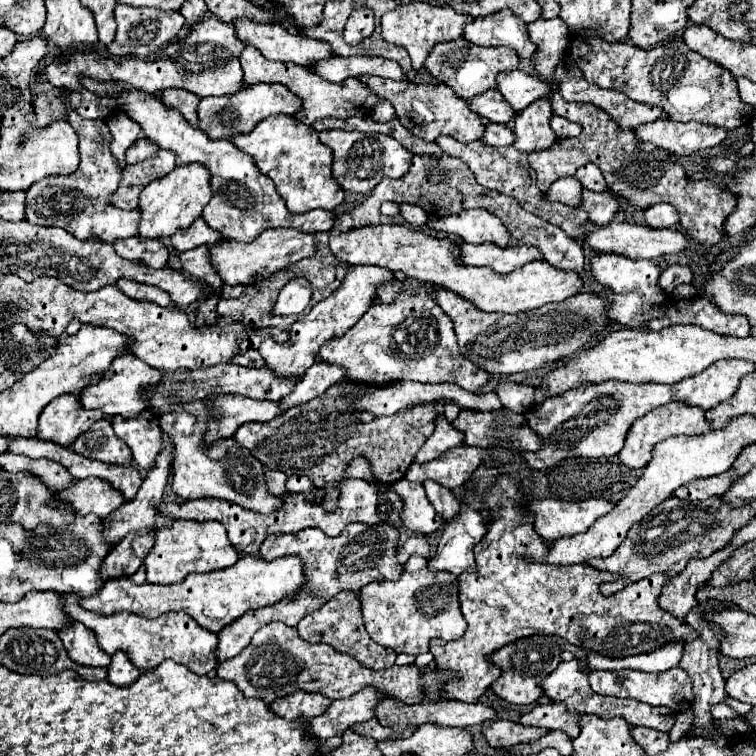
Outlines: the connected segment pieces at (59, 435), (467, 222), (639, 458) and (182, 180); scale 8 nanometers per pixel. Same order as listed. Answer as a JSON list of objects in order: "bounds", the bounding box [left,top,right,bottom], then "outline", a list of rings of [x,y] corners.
[{"bounds":[37,394,103,446],"outline":[[[77,394],[57,396],[39,416],[37,438],[51,440],[61,446],[69,446],[75,436],[85,432],[93,422],[101,420],[103,414],[89,416],[89,412],[81,406]]]},{"bounds":[429,210,509,248],"outline":[[[465,210],[455,216],[431,216],[429,226],[439,232],[461,236],[469,244],[497,244],[501,248],[509,246],[509,232],[505,224],[487,210]]]},{"bounds":[619,402,711,468],"outline":[[[669,402],[665,406],[659,406],[655,410],[651,410],[647,416],[639,418],[631,430],[627,432],[625,438],[625,446],[619,452],[619,458],[629,466],[629,468],[641,468],[651,460],[651,452],[655,448],[657,442],[675,436],[675,434],[701,434],[709,430],[711,420],[705,418],[705,410],[697,408],[697,406],[689,406],[689,404],[681,404],[681,402]]]},{"bounds":[139,164,211,238],"outline":[[[187,164],[171,170],[161,180],[149,182],[141,196],[139,196],[139,208],[143,212],[141,226],[139,226],[139,238],[161,238],[171,236],[179,228],[187,228],[197,216],[201,216],[203,206],[211,200],[211,172],[203,164]]]}]

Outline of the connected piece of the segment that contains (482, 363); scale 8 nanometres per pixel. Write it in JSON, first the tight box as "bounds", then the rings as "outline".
{"bounds":[437,290,615,376],"outline":[[[437,290],[437,304],[455,324],[459,350],[465,358],[469,358],[479,368],[487,370],[491,376],[495,374],[515,374],[543,368],[545,364],[553,364],[573,352],[589,346],[595,338],[603,338],[605,330],[609,330],[615,322],[609,320],[609,302],[601,294],[575,294],[563,302],[545,304],[537,310],[517,312],[517,314],[491,314],[481,312],[467,298],[451,292]]]}

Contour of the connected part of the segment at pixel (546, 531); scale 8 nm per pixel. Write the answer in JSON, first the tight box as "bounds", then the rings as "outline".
{"bounds":[527,498,613,542],"outline":[[[589,498],[583,502],[567,500],[533,500],[527,504],[535,512],[535,528],[539,536],[553,542],[563,536],[585,532],[597,518],[613,510],[613,502]]]}

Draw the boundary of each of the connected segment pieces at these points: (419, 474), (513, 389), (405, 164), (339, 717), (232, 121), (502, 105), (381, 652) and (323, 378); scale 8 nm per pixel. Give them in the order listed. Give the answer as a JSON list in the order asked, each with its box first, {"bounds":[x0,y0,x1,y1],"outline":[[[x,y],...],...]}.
[{"bounds":[405,446,487,490],"outline":[[[457,446],[431,462],[425,462],[425,464],[413,462],[409,466],[409,470],[405,472],[405,478],[409,482],[433,480],[433,482],[453,490],[471,476],[471,472],[479,466],[479,462],[483,460],[485,454],[487,452],[481,448]]]},{"bounds":[497,380,533,414],"outline":[[[497,380],[497,394],[499,400],[505,402],[505,408],[525,414],[533,402],[533,388],[525,386],[525,384],[517,384],[511,380]]]},{"bounds":[319,130,411,194],"outline":[[[327,130],[327,132],[319,132],[319,138],[323,144],[327,144],[333,150],[331,176],[347,192],[369,194],[383,178],[405,176],[411,166],[411,154],[397,140],[379,132],[363,134],[363,132],[347,132],[347,130]]]},{"bounds":[309,686,387,752],"outline":[[[365,686],[361,692],[349,696],[349,698],[341,698],[341,700],[333,700],[331,706],[327,708],[327,712],[323,712],[321,716],[309,720],[309,734],[317,736],[321,742],[321,752],[327,752],[331,748],[337,748],[337,744],[341,744],[341,736],[343,732],[353,726],[355,722],[363,722],[373,718],[375,706],[379,702],[383,702],[387,696],[383,692],[379,692],[373,686]]]},{"bounds":[197,84,303,140],"outline":[[[255,84],[243,88],[243,92],[231,94],[231,96],[207,96],[199,102],[197,114],[199,114],[199,128],[211,138],[211,140],[223,140],[237,134],[249,134],[261,120],[277,114],[297,114],[301,110],[303,102],[299,96],[289,92],[283,84]]]},{"bounds":[469,90,515,124],"outline":[[[489,90],[489,92],[481,94],[481,96],[475,96],[475,98],[469,102],[469,108],[471,108],[475,114],[487,118],[489,122],[499,122],[499,124],[507,124],[507,122],[511,122],[513,116],[515,116],[513,108],[511,108],[509,102],[501,96],[499,90]]]},{"bounds":[297,592,397,670],"outline":[[[339,592],[327,604],[323,604],[317,612],[307,614],[297,624],[297,632],[303,640],[331,644],[335,650],[351,654],[355,660],[359,660],[361,664],[365,664],[367,668],[373,668],[373,670],[391,668],[395,664],[395,658],[397,658],[397,652],[393,652],[393,648],[379,646],[367,634],[367,630],[363,626],[363,618],[361,618],[361,602],[353,592]]]},{"bounds":[285,360,345,408],"outline":[[[317,360],[313,364],[313,368],[309,368],[305,372],[305,376],[297,384],[297,388],[289,396],[285,396],[287,408],[293,408],[293,406],[299,406],[303,402],[309,402],[309,400],[317,398],[329,386],[339,382],[343,376],[345,376],[345,368],[341,368],[339,364],[329,364],[329,362]]]}]

